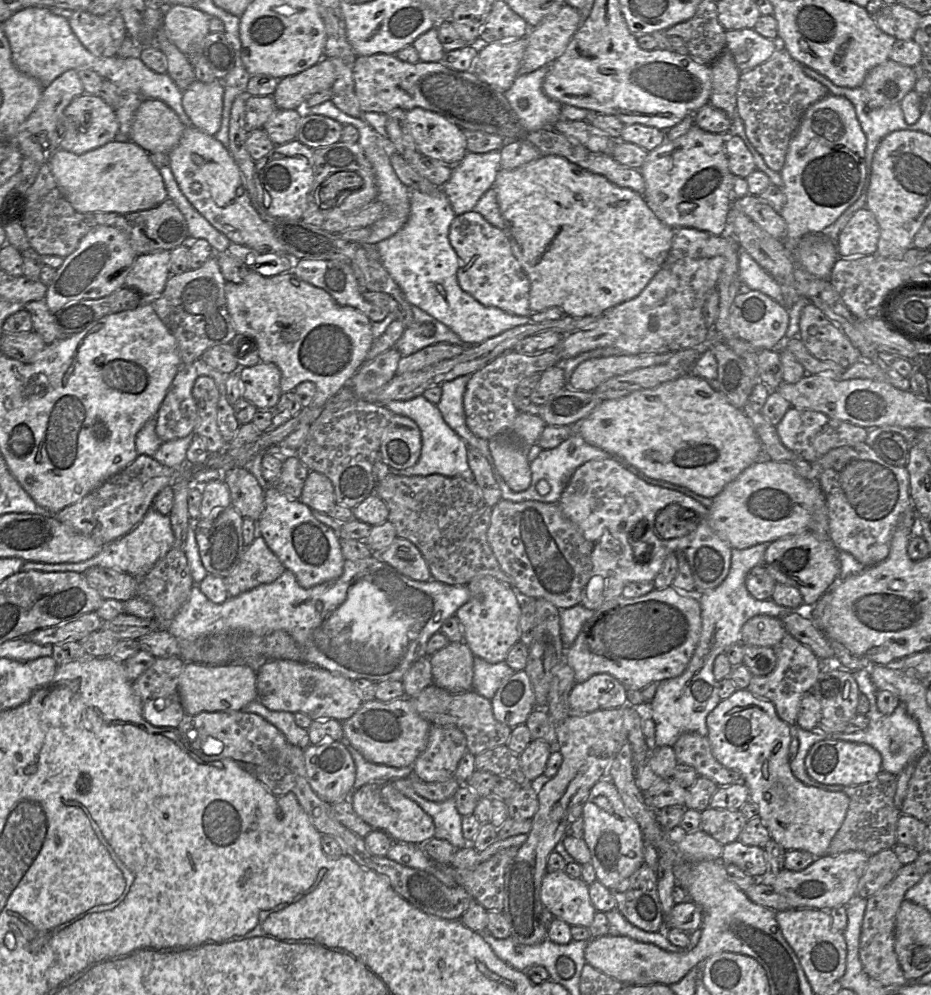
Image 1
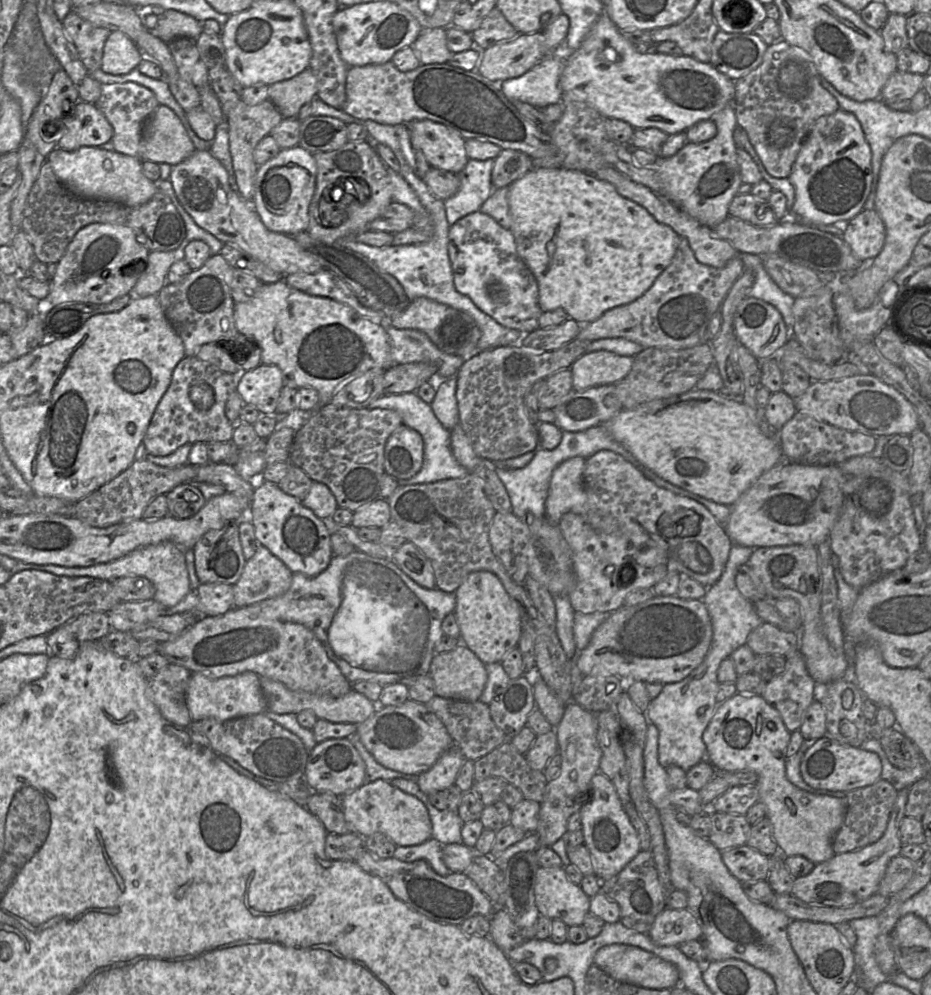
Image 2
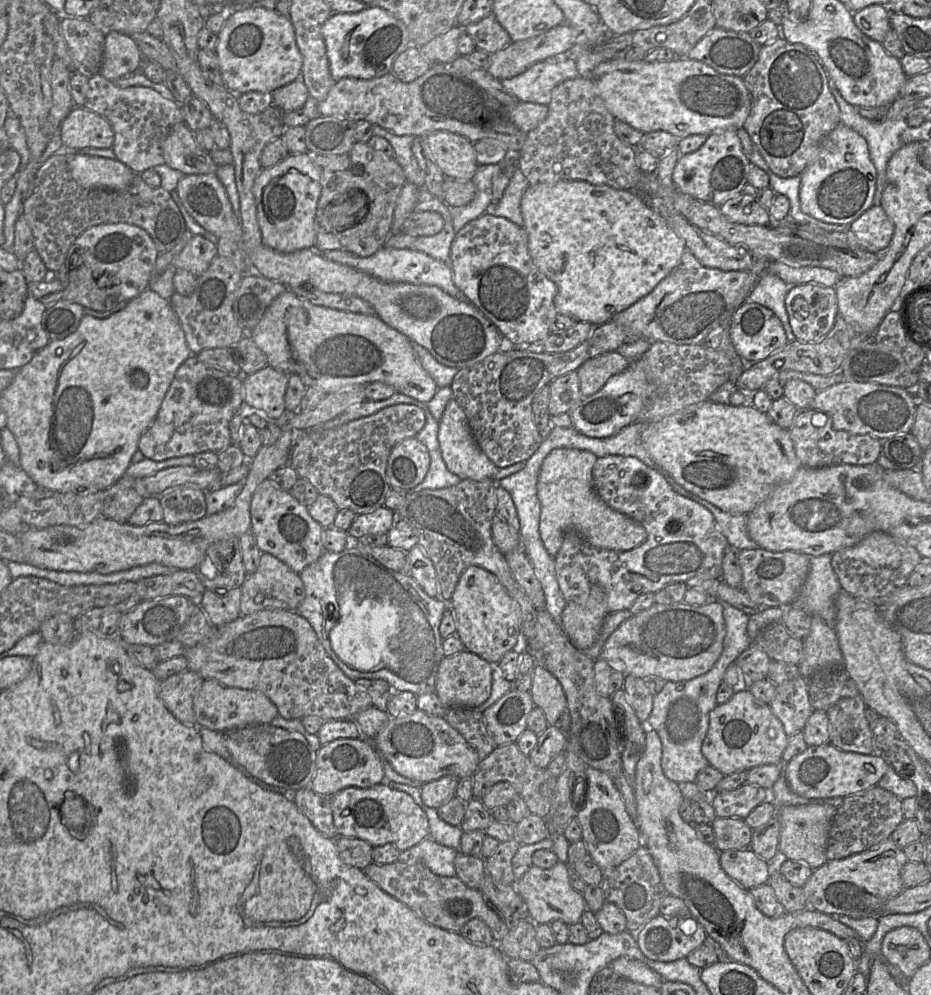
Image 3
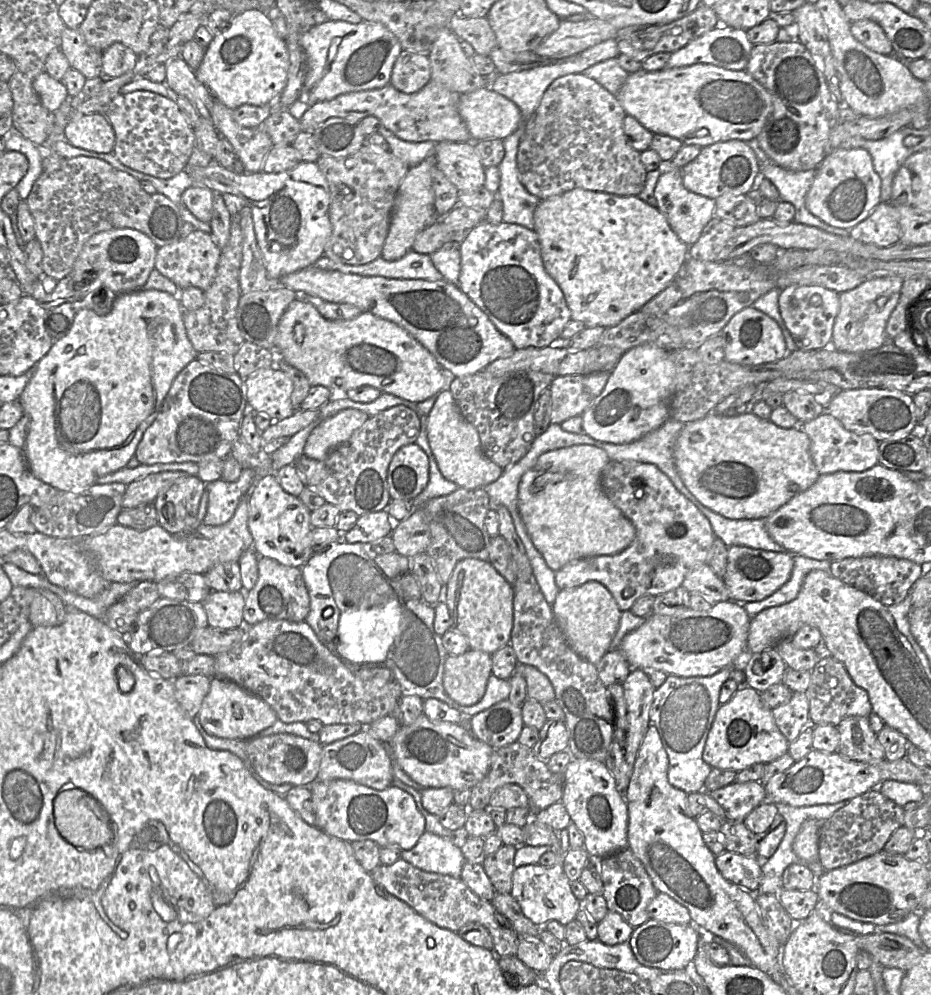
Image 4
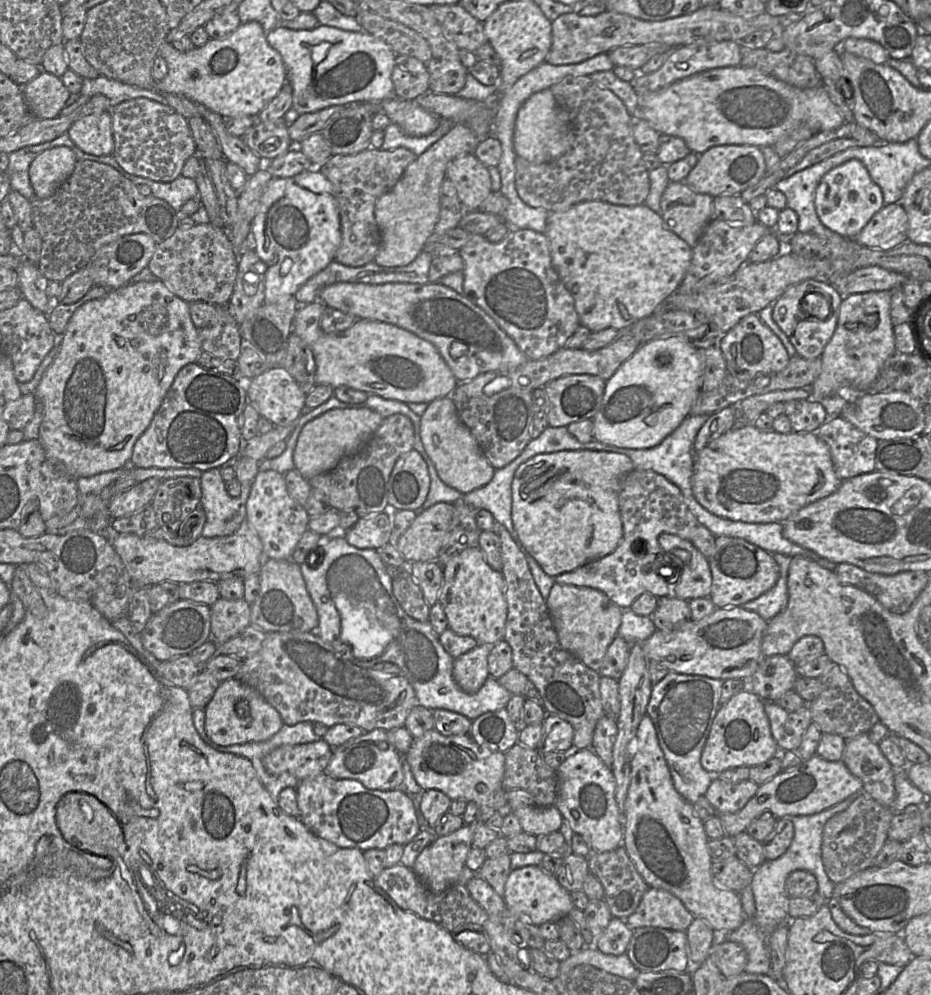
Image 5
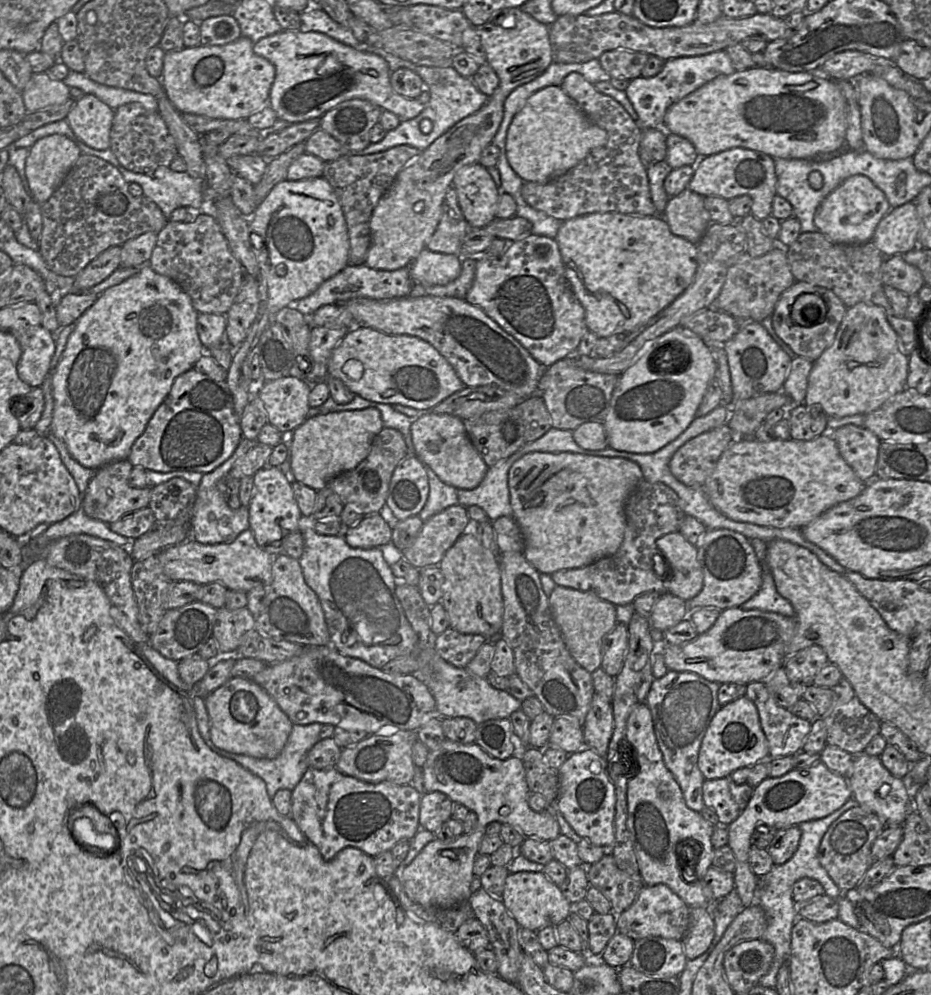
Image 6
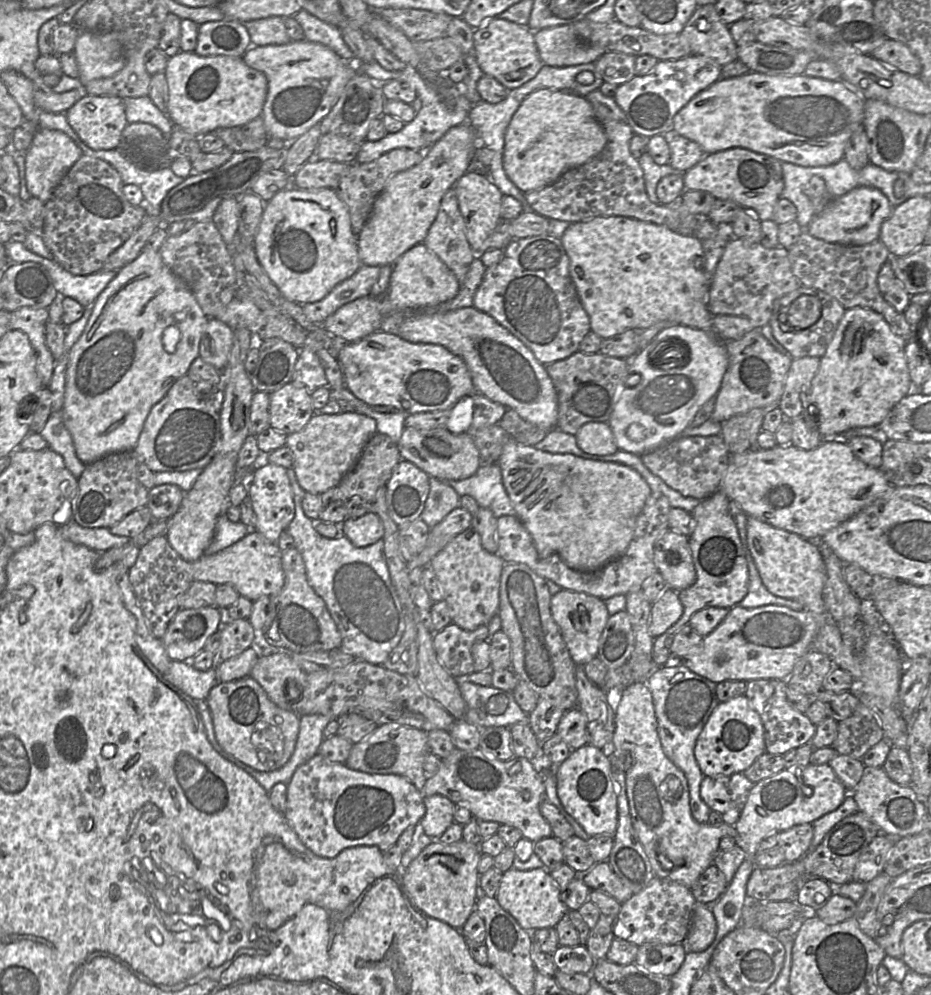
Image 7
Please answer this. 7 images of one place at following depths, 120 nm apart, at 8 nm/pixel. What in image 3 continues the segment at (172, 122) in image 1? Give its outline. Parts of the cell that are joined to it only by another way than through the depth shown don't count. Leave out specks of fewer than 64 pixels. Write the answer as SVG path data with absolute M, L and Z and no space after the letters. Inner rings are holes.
M184 122L175 124L164 142L165 164L185 175L216 174L218 165L213 161L208 151L196 141L195 133Z

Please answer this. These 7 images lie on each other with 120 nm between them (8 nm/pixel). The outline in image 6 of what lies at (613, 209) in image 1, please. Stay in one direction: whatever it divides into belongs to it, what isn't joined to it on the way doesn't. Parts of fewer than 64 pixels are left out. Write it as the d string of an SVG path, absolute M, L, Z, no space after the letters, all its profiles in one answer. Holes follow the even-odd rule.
M586 214L562 222L555 241L566 278L585 310L586 326L598 338L638 329L680 296L692 283L697 270L697 245L674 235L661 215Z

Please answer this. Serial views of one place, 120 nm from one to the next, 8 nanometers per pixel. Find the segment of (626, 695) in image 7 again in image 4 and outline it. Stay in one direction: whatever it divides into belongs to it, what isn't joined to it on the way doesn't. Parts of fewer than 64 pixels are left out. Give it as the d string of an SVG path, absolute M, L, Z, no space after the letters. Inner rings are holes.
M649 725L639 747L629 785L624 792L628 810L628 848L642 862L656 890L686 907L692 923L700 931L711 932L731 942L745 953L752 966L770 976L770 970L777 963L777 956L782 952L784 944L780 944L763 924L754 892L726 880L717 869L716 856L705 844L696 819L688 815L687 793L668 781L668 767L668 756L659 733L654 725Z

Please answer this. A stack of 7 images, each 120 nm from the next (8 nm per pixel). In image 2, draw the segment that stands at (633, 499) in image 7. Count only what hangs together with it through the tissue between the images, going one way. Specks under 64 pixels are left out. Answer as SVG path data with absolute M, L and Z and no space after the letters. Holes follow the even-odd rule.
M576 456L563 461L553 470L545 501L545 519L550 525L559 525L561 517L567 512L583 517L590 513L591 506L582 484L585 462L585 458Z

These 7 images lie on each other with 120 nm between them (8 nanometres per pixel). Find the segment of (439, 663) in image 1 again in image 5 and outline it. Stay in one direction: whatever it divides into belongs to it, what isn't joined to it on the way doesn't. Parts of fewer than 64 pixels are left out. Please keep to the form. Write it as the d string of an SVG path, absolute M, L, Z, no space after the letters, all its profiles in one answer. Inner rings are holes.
M477 645L453 662L453 679L467 694L477 693L489 675L488 657L493 646Z

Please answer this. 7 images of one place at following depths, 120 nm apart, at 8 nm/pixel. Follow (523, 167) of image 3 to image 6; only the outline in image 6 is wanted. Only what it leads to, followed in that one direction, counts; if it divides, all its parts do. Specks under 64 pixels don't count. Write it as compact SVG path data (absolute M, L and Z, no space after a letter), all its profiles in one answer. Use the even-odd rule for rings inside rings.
M577 72L568 74L560 87L577 103L590 121L607 132L608 140L604 146L592 149L565 174L547 183L524 181L521 194L525 202L561 222L591 213L659 215L651 200L646 168L639 159L642 130L629 113L614 98L598 92L594 85Z

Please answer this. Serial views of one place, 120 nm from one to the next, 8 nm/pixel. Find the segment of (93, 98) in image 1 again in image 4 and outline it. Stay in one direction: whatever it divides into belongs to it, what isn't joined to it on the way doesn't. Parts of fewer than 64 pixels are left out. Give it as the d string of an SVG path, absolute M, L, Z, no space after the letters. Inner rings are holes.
M100 114L72 117L63 131L74 147L97 153L112 153L115 133L109 121Z

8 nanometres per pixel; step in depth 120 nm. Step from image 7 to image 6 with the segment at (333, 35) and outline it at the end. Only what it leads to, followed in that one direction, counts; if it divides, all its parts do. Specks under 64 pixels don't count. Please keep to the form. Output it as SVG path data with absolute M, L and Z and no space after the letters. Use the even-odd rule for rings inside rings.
M310 5L300 13L302 32L319 32L329 36L335 41L344 45L356 48L358 41L349 27L342 26L335 22L325 11L317 6Z

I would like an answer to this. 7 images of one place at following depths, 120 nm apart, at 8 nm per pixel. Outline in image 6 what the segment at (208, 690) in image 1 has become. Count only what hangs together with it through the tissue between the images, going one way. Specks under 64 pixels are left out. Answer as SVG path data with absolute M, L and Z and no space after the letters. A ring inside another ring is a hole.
M231 677L205 697L212 742L231 753L274 759L283 750L293 723L274 699L252 679Z

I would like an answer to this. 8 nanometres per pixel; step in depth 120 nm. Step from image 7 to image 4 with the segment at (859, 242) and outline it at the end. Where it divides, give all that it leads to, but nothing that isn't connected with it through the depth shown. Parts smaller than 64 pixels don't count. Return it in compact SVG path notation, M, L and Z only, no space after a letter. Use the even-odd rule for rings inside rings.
M839 147L829 151L817 167L805 205L811 214L826 224L850 230L881 203L880 193L881 180L874 170L869 152L861 148Z

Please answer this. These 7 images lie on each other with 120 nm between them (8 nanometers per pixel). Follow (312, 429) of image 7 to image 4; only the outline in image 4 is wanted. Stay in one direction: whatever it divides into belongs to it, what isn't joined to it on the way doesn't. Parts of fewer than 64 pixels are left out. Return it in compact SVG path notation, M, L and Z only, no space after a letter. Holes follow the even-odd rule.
M349 408L324 420L310 433L303 455L314 460L325 459L334 448L347 441L368 417L362 411Z

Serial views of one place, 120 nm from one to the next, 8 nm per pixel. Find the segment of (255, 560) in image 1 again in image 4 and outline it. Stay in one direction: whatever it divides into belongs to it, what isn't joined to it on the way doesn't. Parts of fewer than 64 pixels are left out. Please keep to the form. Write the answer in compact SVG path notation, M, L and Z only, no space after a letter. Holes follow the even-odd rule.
M259 557L258 580L250 591L245 592L244 625L253 626L264 620L302 622L309 611L310 597L301 568L286 566L267 557Z

